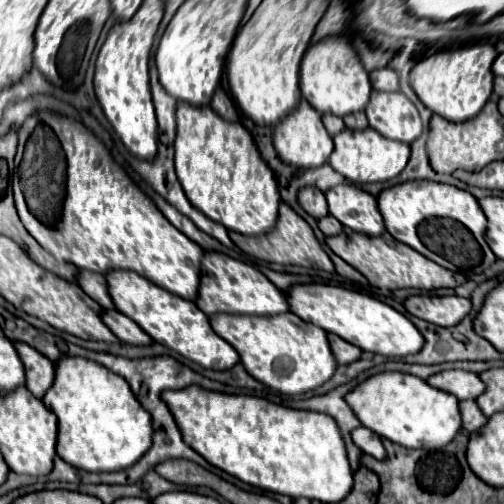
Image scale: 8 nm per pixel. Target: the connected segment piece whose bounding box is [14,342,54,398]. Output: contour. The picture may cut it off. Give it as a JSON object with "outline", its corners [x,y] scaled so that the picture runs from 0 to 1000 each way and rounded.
{"outline":[[[28,679],[28,687],[32,687],[32,698],[36,698],[40,714],[48,718],[52,770],[71,790],[83,790],[87,778],[107,758],[107,722],[87,702],[79,702],[75,694],[67,694],[63,687],[56,687],[48,679]]]}

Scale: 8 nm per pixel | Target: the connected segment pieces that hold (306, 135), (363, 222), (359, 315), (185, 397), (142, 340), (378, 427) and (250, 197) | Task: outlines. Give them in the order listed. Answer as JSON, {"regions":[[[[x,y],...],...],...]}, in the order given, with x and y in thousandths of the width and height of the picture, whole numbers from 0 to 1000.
{"regions":[[[[603,194],[587,210],[587,218],[579,218],[579,226],[567,226],[540,258],[544,258],[544,294],[548,294],[552,310],[563,321],[595,329],[595,333],[627,333],[627,329],[647,325],[651,310],[663,298],[659,270],[647,262],[635,222],[627,222],[619,210],[611,210],[611,202]]],[[[671,365],[647,377],[647,397],[655,425],[683,448],[730,468],[762,460],[762,437],[738,385],[698,365]]],[[[587,563],[567,579],[567,595],[575,615],[595,627],[603,639],[619,639],[647,659],[659,659],[702,687],[758,702],[770,710],[802,710],[810,702],[825,702],[841,675],[829,663],[825,647],[778,607],[694,571],[651,567],[651,563]]],[[[385,762],[361,774],[325,774],[321,794],[341,817],[365,877],[401,901],[421,925],[468,944],[488,960],[579,988],[599,984],[635,996],[675,996],[698,968],[698,929],[690,925],[683,877],[667,853],[663,829],[651,821],[567,810],[512,786],[417,778]]],[[[202,615],[198,631],[214,643],[214,651],[242,675],[254,683],[298,683],[302,671],[270,643],[262,639],[254,627],[246,627],[234,615]]],[[[802,738],[742,742],[694,774],[683,794],[726,849],[806,889],[865,893],[881,877],[897,877],[917,845],[913,810],[897,782],[865,774],[837,750]]],[[[353,202],[349,258],[349,345],[381,409],[452,456],[488,468],[532,460],[552,433],[556,385],[496,262],[476,242],[437,234],[413,210],[373,210],[373,202]]]]}

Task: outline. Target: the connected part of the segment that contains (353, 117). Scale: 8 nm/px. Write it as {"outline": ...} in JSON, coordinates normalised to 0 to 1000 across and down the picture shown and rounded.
{"outline":[[[708,222],[702,226],[690,226],[683,234],[683,246],[698,258],[720,258],[732,250],[724,222]]]}

